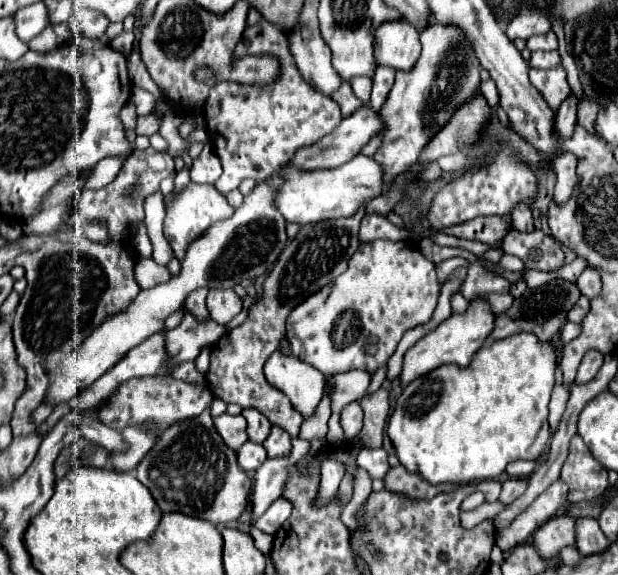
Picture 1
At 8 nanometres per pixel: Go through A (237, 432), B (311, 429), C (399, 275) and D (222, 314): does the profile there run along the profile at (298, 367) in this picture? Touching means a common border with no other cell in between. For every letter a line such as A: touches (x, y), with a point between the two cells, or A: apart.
A: apart
B: touches (316, 407)
C: touches (309, 364)
D: apart

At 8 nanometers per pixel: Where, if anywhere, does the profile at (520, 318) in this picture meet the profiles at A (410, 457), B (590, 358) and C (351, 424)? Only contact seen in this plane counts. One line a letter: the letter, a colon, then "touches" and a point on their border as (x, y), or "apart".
A: touches (522, 332)
B: apart
C: apart

